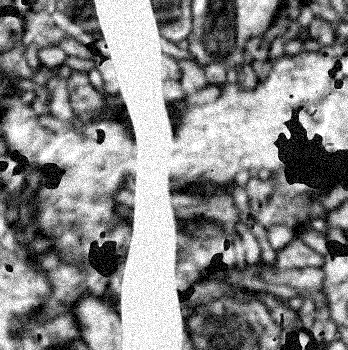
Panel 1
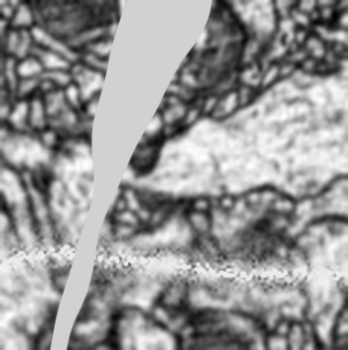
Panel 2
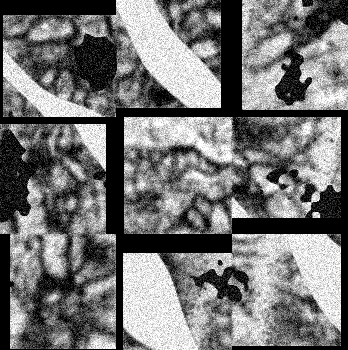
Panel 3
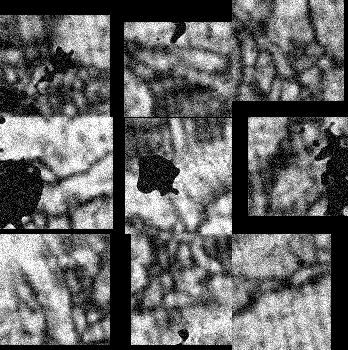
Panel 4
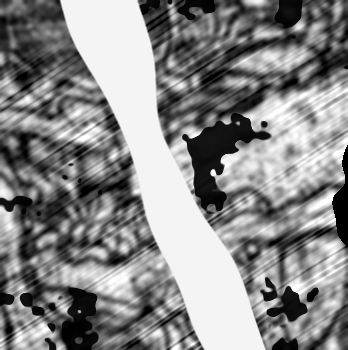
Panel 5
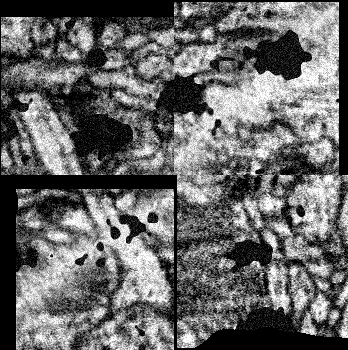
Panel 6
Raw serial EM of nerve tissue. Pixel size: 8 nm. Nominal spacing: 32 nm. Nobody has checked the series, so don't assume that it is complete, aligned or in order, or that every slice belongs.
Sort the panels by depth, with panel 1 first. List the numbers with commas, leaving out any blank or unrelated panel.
1, 2, 3, 4, 5, 6

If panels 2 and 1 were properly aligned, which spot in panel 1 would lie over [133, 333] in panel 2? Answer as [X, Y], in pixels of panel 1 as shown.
[85, 310]

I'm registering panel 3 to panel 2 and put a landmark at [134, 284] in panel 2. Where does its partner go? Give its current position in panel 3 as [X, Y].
[107, 310]

